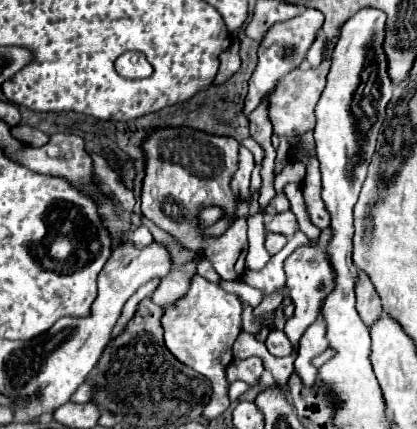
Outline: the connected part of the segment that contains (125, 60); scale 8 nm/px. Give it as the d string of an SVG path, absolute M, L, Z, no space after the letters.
M130 51L116 59L116 71L126 79L144 79L152 75L152 65L142 53Z

